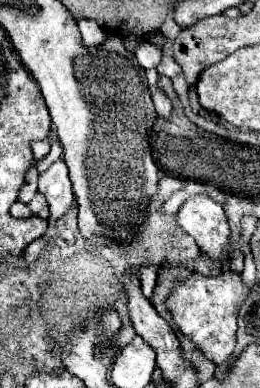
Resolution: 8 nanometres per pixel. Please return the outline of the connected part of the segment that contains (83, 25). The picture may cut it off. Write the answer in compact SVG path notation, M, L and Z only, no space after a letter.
M80 20L78 28L82 32L82 40L84 40L86 46L98 46L98 44L102 44L106 40L104 30L92 20Z

